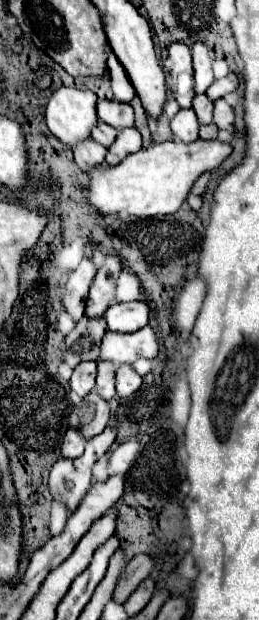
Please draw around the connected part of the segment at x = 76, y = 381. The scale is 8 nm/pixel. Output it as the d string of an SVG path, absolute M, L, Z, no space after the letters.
M85 361L85 363L79 363L75 369L73 369L73 375L71 375L71 389L85 397L93 387L95 387L95 377L97 377L97 365L95 361Z

